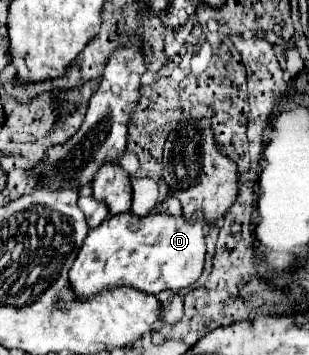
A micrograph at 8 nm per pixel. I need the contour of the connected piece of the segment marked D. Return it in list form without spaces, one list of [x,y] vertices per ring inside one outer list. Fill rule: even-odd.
[[[200,213],[190,221],[182,215],[112,215],[106,223],[88,233],[68,271],[68,281],[74,301],[88,301],[102,291],[120,287],[132,287],[150,295],[158,295],[164,289],[180,291],[202,275],[204,253],[204,221]]]

